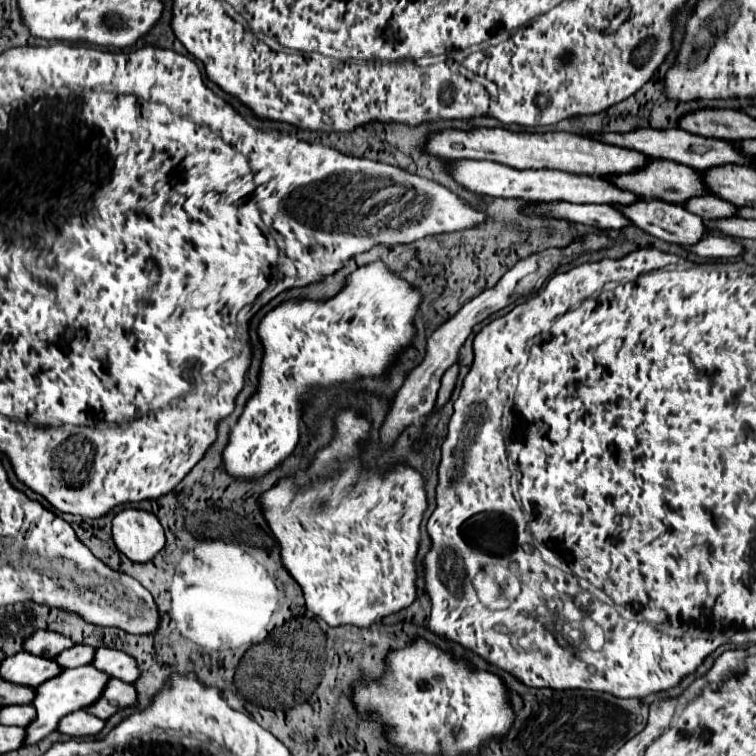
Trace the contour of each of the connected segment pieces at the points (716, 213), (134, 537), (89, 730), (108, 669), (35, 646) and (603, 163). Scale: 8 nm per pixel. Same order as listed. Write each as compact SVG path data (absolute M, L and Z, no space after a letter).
M710 194L710 196L700 196L700 198L690 198L684 204L686 210L690 210L692 214L698 214L700 218L704 218L704 222L708 220L720 220L720 218L732 218L736 216L736 206Z
M126 508L112 520L112 538L116 548L132 562L144 564L152 560L166 542L164 530L154 514Z
M78 710L78 712L72 712L72 714L68 714L68 716L64 716L64 718L60 720L58 732L68 734L68 736L74 736L74 738L96 736L98 732L102 732L104 724L106 724L106 722L100 720L98 716L88 714L88 712L84 712L84 710Z
M98 648L96 650L96 658L92 662L98 670L110 674L112 678L120 678L128 684L134 684L136 678L140 678L140 670L138 664L134 662L134 658L130 658L126 652L122 650L114 650L114 648Z
M38 630L38 632L34 632L34 634L26 640L24 650L30 652L30 654L36 654L36 656L54 660L62 650L72 648L72 646L74 646L74 642L72 642L70 638L64 638L62 634Z
M478 128L472 132L462 130L442 130L434 134L428 142L428 152L438 154L442 158L474 158L474 160L490 160L504 166L512 166L518 170L524 168L550 168L562 170L570 174L586 174L586 176L622 176L642 170L652 158L644 156L638 150L612 146L594 138L582 138L566 132L546 132L546 134L524 134L524 132L510 132L504 128Z

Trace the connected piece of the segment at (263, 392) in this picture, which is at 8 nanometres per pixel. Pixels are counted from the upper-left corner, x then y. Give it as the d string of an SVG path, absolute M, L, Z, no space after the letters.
M382 260L362 266L346 278L346 286L340 294L330 300L290 300L268 312L258 326L260 340L264 344L264 360L260 370L260 386L248 400L238 424L230 432L230 442L224 448L224 466L232 476L262 476L274 470L298 442L298 426L302 416L302 398L312 394L312 388L332 384L340 380L354 380L362 376L382 376L384 370L394 362L396 354L402 352L414 338L412 320L418 312L422 294L404 282L398 274L388 270Z

